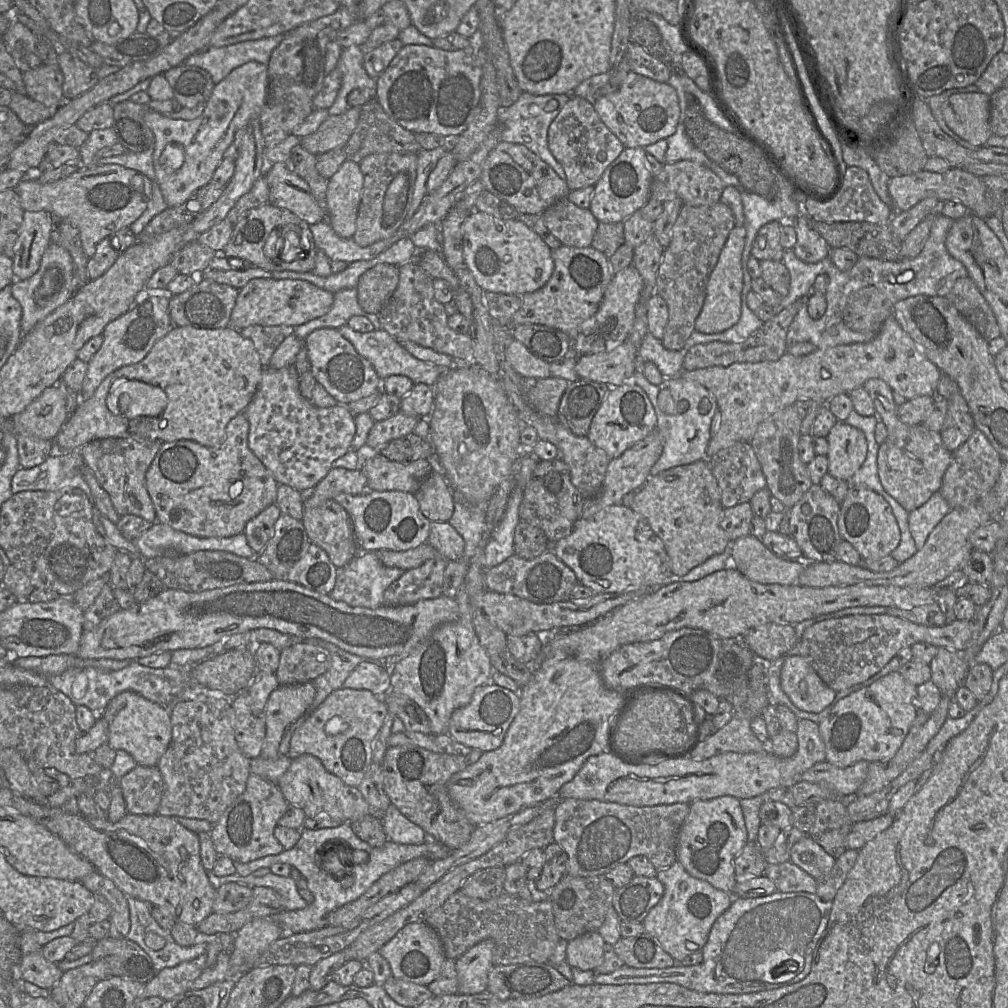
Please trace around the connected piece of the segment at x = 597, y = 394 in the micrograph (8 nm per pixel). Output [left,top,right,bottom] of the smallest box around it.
[556,378,609,436]

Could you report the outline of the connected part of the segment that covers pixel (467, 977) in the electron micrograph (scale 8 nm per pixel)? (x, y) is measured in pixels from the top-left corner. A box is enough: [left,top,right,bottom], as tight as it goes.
[456,939,495,995]

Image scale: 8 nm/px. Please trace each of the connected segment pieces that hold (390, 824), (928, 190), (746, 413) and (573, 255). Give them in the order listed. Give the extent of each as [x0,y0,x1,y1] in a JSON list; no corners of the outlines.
[[380,805,425,844],[888,168,992,219],[680,315,942,459],[503,245,613,340]]

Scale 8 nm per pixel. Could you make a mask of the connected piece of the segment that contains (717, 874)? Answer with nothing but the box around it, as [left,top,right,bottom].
[676,796,747,894]

